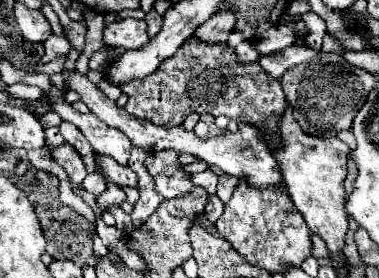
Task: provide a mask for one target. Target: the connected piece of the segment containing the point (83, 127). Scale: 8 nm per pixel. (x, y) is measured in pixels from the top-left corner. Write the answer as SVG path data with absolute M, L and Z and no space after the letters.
M55 86L49 92L45 92L45 96L51 98L53 110L57 114L61 114L63 120L73 122L85 134L85 138L89 140L89 144L93 146L95 152L99 152L103 156L111 156L121 166L125 166L129 162L131 142L127 140L127 136L123 136L123 132L103 124L91 112L89 114L81 114L81 112L73 110L71 104L63 102L63 94Z

